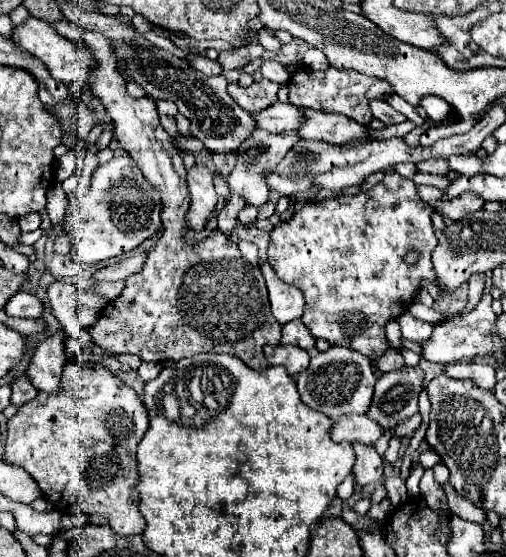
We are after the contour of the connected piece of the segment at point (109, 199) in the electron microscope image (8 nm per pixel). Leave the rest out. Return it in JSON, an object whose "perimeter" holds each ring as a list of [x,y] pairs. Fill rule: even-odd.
{"perimeter":[[[112,158],[94,170],[90,190],[72,210],[68,234],[74,244],[74,258],[96,264],[130,252],[162,226],[160,210],[160,196],[140,174],[138,166],[130,158]]]}

